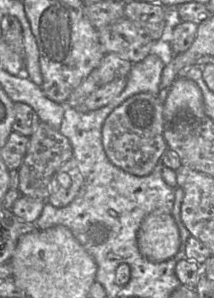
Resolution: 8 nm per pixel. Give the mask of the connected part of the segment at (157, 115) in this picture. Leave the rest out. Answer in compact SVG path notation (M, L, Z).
M139 93L126 99L106 118L102 127L103 148L118 168L135 176L147 176L167 149L163 130L163 104L150 93Z

